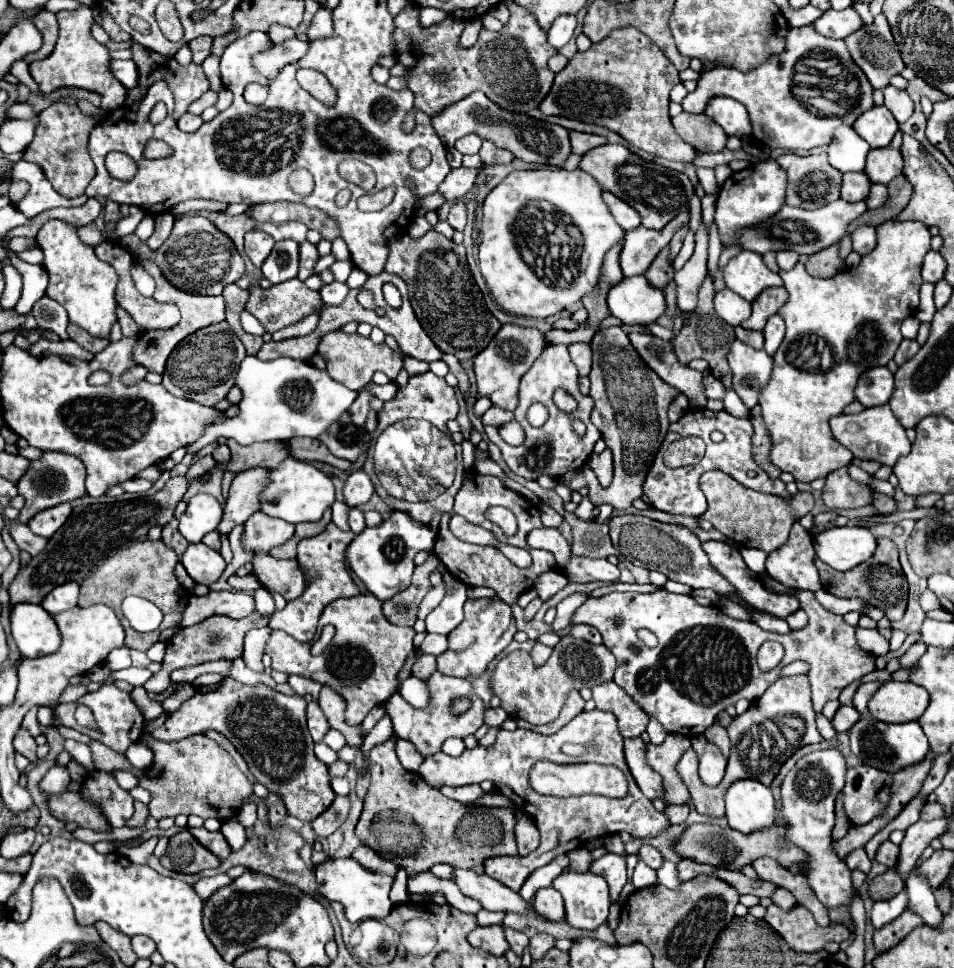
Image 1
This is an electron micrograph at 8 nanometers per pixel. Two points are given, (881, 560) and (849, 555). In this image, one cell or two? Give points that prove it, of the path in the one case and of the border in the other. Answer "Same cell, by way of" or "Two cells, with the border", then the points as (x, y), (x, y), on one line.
Two cells, with the border (816, 557), (825, 562), (825, 564), (828, 564), (833, 570), (848, 572), (873, 556), (878, 546), (876, 537)

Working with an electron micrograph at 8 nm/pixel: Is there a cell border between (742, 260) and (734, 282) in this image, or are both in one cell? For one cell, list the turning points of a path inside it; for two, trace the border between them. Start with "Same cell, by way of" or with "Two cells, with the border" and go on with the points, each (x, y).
Same cell, by way of (737, 271)

